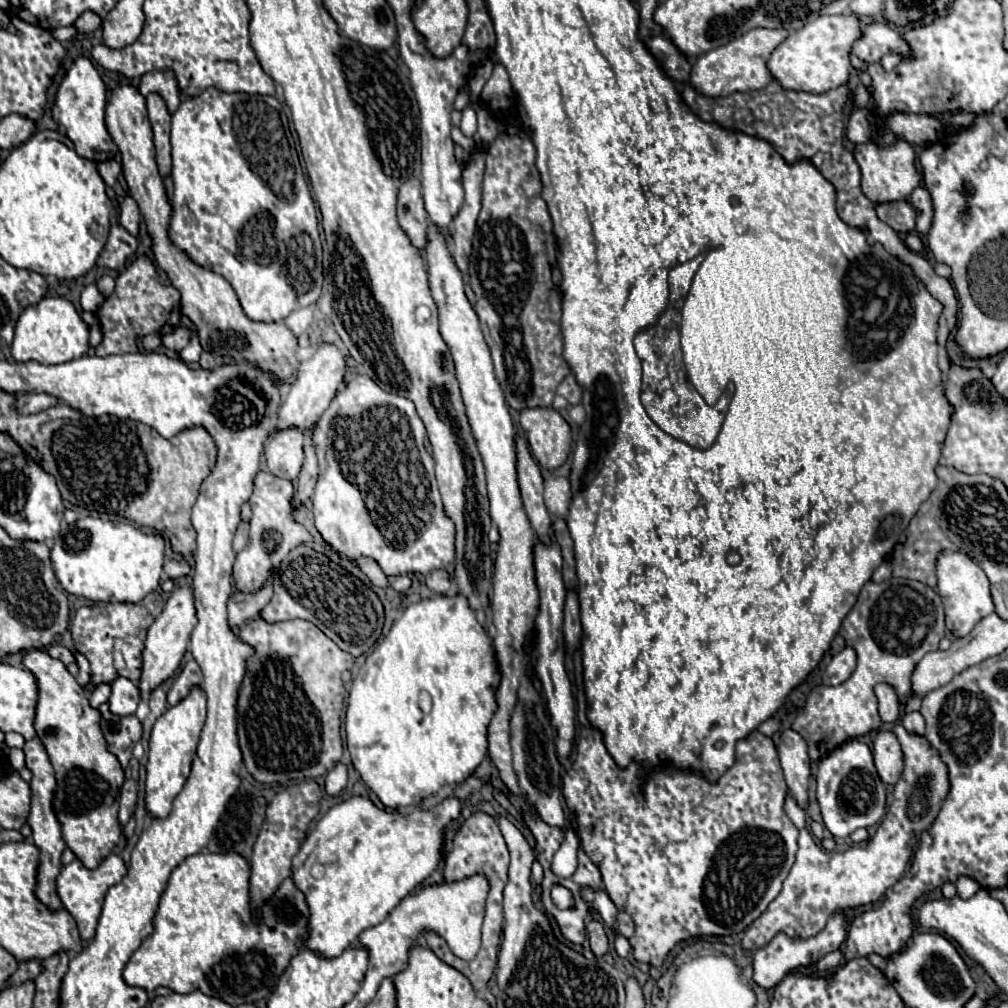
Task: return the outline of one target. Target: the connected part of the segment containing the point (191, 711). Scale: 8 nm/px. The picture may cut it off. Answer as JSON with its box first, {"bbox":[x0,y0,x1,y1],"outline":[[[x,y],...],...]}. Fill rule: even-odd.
{"bbox":[146,687,206,819],"outline":[[[194,687],[184,701],[180,701],[176,707],[170,707],[154,723],[152,735],[150,735],[148,765],[146,765],[146,771],[148,771],[148,777],[146,777],[146,811],[152,819],[164,819],[166,815],[170,815],[174,795],[178,795],[178,791],[182,791],[182,787],[186,783],[186,775],[190,775],[190,763],[194,761],[194,747],[198,747],[198,739],[200,739],[204,721],[206,721],[206,695],[200,687]]]}

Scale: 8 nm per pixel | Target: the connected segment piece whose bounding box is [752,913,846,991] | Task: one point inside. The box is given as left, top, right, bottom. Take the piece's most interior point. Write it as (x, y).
(771, 963)

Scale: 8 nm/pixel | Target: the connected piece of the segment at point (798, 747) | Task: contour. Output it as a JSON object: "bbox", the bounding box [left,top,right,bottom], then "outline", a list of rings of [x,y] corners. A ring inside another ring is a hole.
{"bbox":[778,729,810,809],"outline":[[[792,729],[782,731],[782,741],[778,745],[780,763],[784,769],[784,779],[790,795],[798,807],[808,809],[808,787],[810,787],[810,759],[806,751],[806,741]]]}

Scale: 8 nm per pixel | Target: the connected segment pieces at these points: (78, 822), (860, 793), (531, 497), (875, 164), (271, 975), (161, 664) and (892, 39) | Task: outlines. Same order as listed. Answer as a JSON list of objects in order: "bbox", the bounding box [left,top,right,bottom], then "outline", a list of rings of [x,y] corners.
[{"bbox":[22,649,124,869],"outline":[[[30,649],[26,651],[26,659],[22,659],[24,669],[28,669],[38,683],[38,705],[34,727],[36,735],[44,743],[50,763],[56,771],[56,793],[54,793],[54,813],[62,823],[62,839],[66,847],[88,867],[94,869],[98,863],[110,855],[110,851],[120,841],[120,825],[118,825],[118,795],[124,783],[124,771],[118,759],[106,749],[106,741],[100,733],[100,713],[90,707],[86,691],[76,683],[76,679],[68,673],[66,665],[58,659],[52,659],[46,651]]]},{"bbox":[816,739,886,837],"outline":[[[852,739],[820,759],[816,773],[816,799],[820,803],[826,829],[834,837],[850,837],[860,827],[882,821],[886,813],[886,787],[874,767],[872,751],[866,743]]]},{"bbox":[514,433,552,541],"outline":[[[516,433],[514,443],[516,443],[516,473],[518,473],[518,485],[520,485],[526,515],[528,515],[534,531],[538,531],[538,537],[544,541],[550,541],[552,517],[548,515],[548,511],[544,507],[544,499],[542,499],[544,479],[540,475],[540,467],[532,459],[524,435]]]},{"bbox":[854,139,920,203],"outline":[[[898,139],[892,147],[878,147],[874,141],[854,147],[854,159],[862,169],[862,193],[874,203],[890,203],[908,199],[910,193],[920,185],[920,175],[914,167],[916,153],[910,143]]]},{"bbox":[124,855,308,1007],"outline":[[[192,855],[186,857],[170,875],[166,891],[160,897],[160,905],[154,915],[154,933],[142,941],[124,967],[124,981],[132,987],[142,987],[152,993],[156,987],[168,987],[176,993],[202,991],[204,995],[226,1001],[236,1007],[242,1003],[254,1003],[268,997],[278,977],[284,973],[292,955],[302,951],[302,937],[308,925],[308,907],[300,889],[294,887],[292,879],[286,879],[276,895],[260,909],[260,925],[252,917],[248,899],[248,877],[250,865],[240,855]]]},{"bbox":[138,587,196,693],"outline":[[[176,587],[172,591],[170,599],[166,601],[164,611],[148,629],[146,645],[142,651],[142,675],[140,675],[140,683],[138,683],[138,689],[142,693],[152,693],[156,687],[160,687],[160,683],[164,683],[166,679],[170,679],[176,673],[176,669],[180,667],[180,661],[186,653],[188,641],[190,641],[190,631],[194,629],[194,625],[196,625],[196,611],[194,611],[192,591],[188,587]]]},{"bbox":[852,21,910,63],"outline":[[[872,21],[870,25],[866,25],[862,31],[862,37],[852,45],[852,51],[866,63],[880,61],[880,57],[890,51],[900,51],[902,55],[910,53],[900,33],[896,33],[884,21]]]}]

